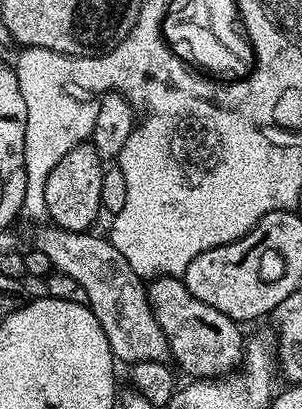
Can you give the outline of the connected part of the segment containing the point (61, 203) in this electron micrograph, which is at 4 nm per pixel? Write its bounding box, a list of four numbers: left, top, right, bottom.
[44,142,105,232]

